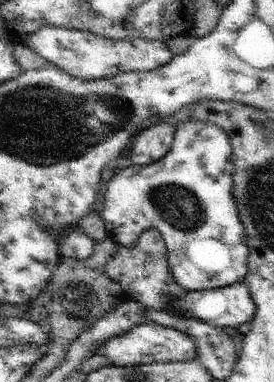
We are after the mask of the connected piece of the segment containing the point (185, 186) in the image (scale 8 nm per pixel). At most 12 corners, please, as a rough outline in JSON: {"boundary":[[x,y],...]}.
{"boundary":[[188,117],[108,182],[109,239],[160,229],[187,291],[247,283],[252,249],[219,124]]}

